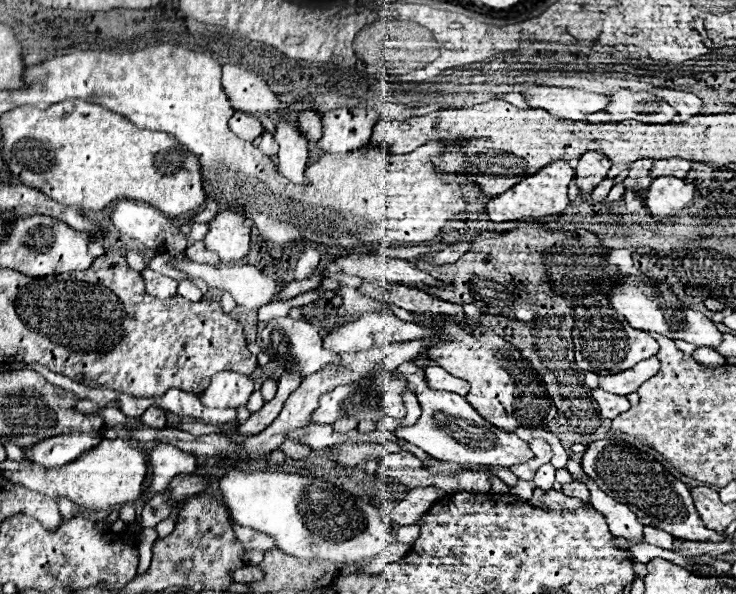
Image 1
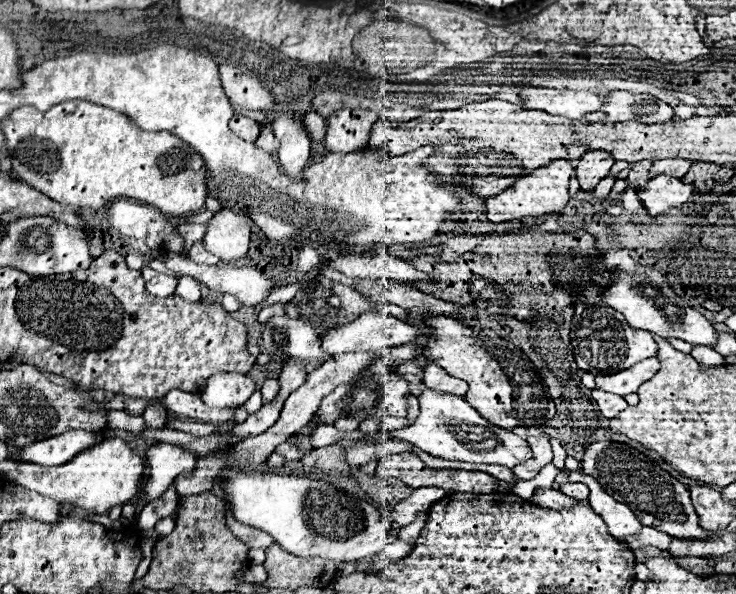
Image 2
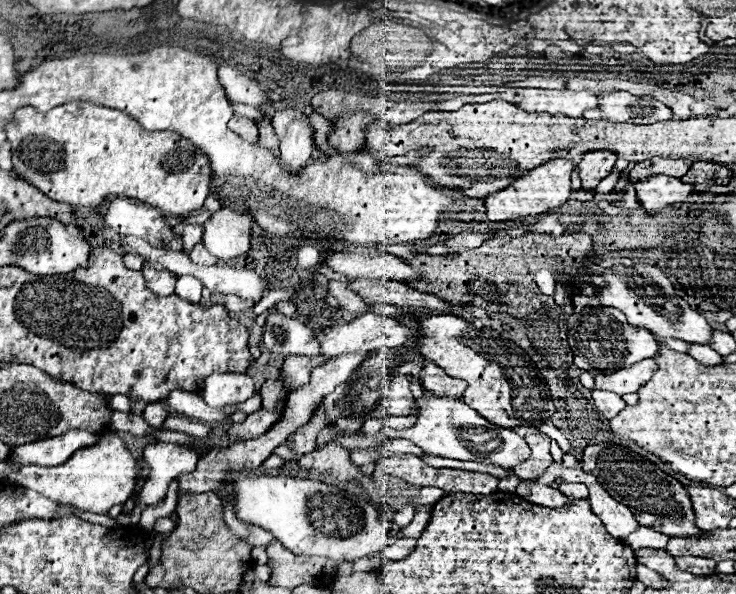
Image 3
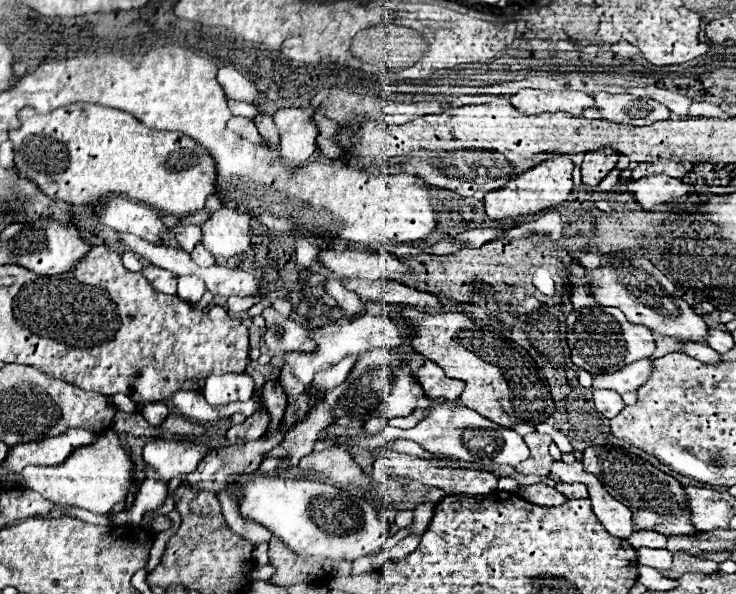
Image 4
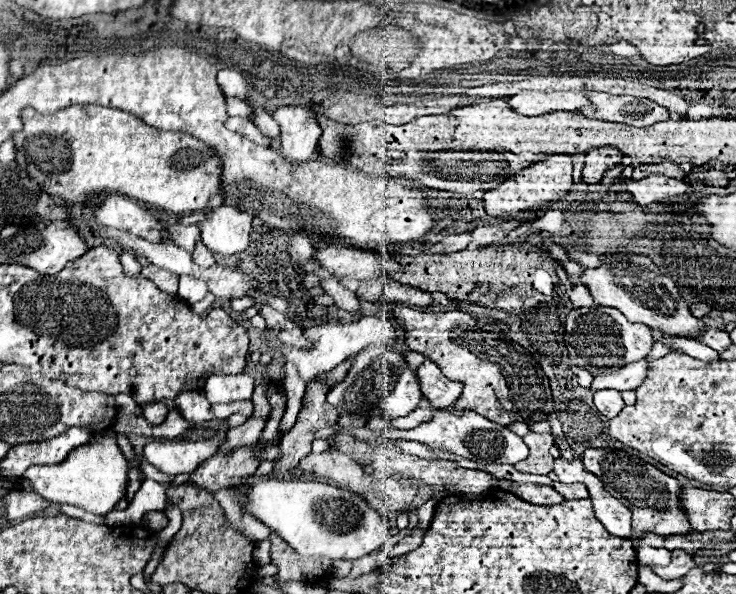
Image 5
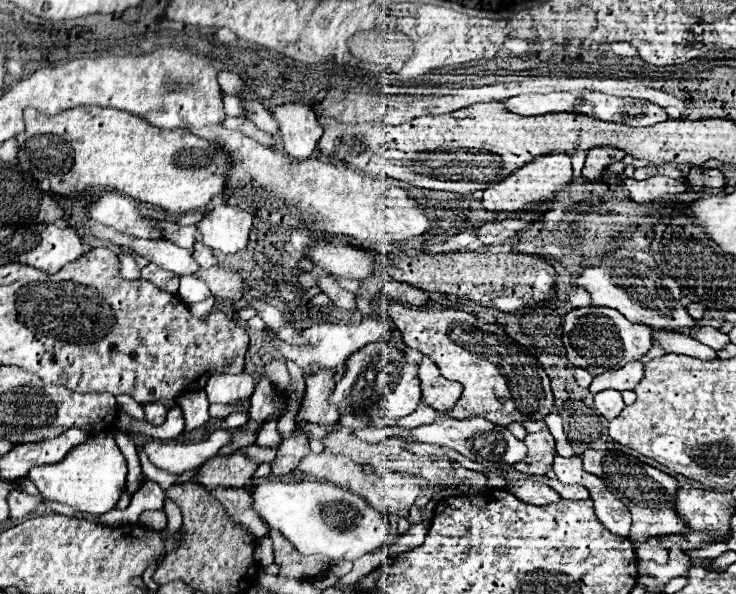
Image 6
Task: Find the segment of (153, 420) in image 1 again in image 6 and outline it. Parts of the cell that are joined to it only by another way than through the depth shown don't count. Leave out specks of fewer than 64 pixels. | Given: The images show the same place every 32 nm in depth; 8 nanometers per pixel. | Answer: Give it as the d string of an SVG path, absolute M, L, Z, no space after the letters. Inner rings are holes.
M144 404L144 412L146 412L146 420L154 426L160 426L164 424L166 420L166 412L168 408L162 406L162 404Z

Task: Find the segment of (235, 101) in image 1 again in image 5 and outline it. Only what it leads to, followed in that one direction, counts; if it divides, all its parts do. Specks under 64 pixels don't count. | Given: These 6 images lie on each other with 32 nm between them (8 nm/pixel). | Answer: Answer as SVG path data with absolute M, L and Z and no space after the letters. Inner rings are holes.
M226 68L218 72L218 84L224 90L226 96L234 96L240 100L248 100L250 98L250 84L234 70Z

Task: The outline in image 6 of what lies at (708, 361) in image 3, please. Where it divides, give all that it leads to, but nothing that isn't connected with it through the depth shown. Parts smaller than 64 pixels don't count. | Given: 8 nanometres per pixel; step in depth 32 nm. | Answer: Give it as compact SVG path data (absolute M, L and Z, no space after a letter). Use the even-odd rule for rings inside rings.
M654 330L652 344L660 346L666 354L684 354L684 356L694 356L700 360L714 360L716 358L716 350L706 348L702 342L694 340L692 336L682 336L682 332Z

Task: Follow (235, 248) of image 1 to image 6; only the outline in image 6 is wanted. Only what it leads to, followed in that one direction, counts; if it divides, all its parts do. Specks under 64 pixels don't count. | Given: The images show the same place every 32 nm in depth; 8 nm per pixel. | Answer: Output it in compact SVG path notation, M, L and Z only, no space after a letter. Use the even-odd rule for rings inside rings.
M216 206L198 224L200 240L218 254L236 254L246 248L252 214L238 206Z

